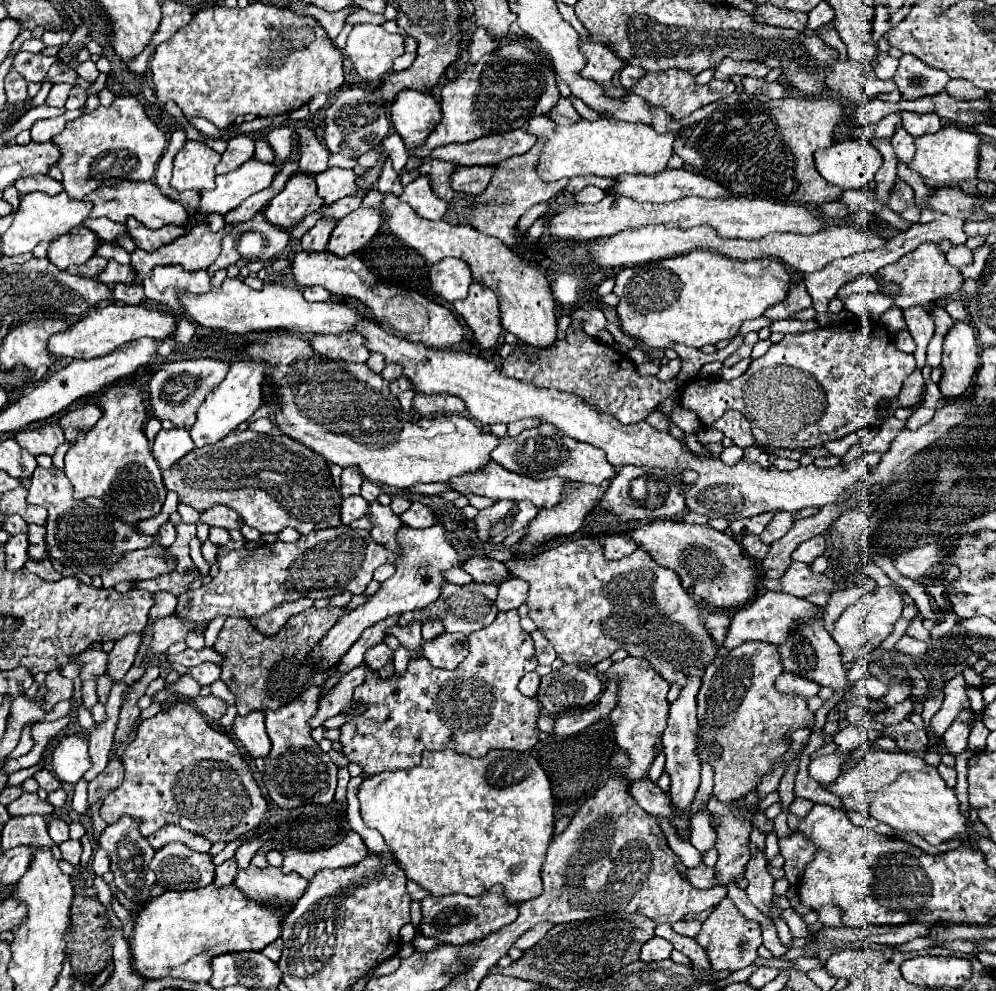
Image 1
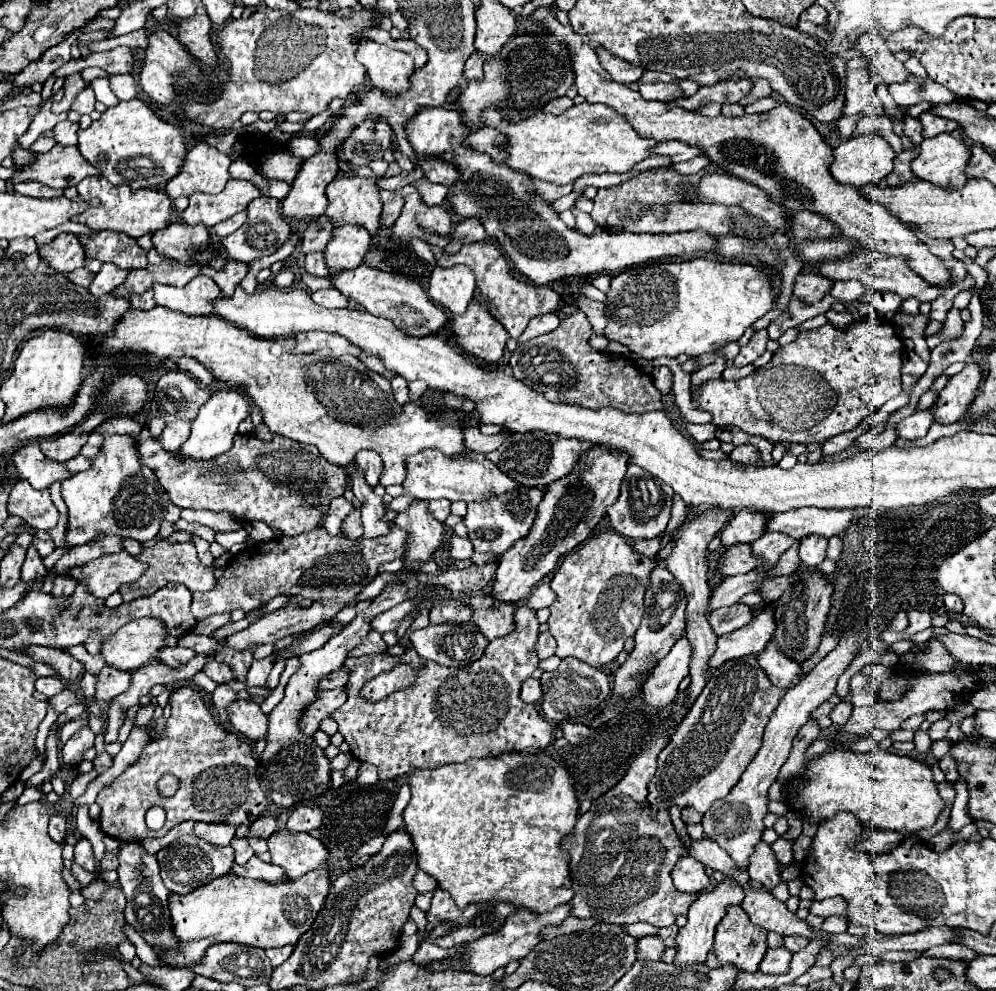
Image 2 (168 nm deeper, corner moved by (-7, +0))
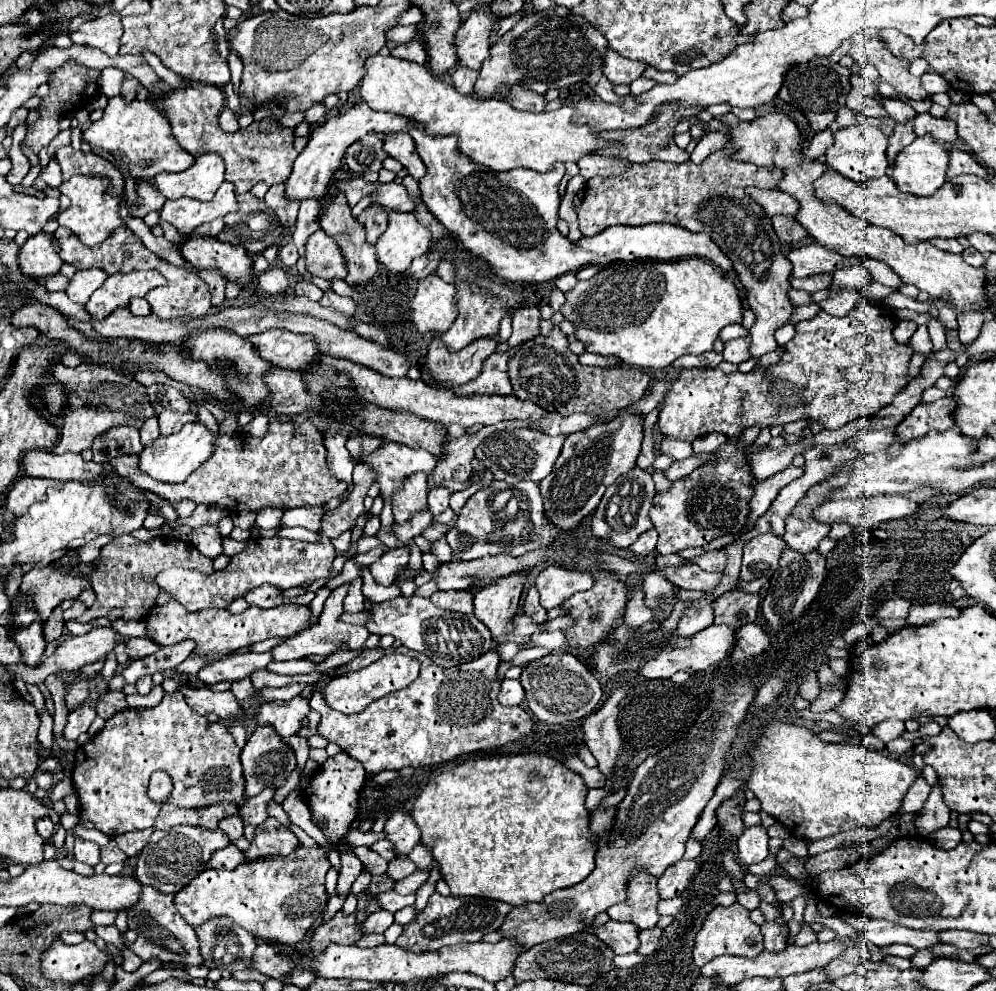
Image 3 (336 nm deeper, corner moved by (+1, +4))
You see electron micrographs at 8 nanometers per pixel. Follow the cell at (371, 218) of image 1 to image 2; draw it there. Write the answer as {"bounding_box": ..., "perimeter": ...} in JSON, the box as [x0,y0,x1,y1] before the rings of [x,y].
{"bounding_box":[323,226,371,272],"perimeter":[[[341,226],[333,230],[333,238],[329,240],[323,256],[325,264],[331,272],[353,270],[363,262],[371,244],[371,236],[361,226]]]}

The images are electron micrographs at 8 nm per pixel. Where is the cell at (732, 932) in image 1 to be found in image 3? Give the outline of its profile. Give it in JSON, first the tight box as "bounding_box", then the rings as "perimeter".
{"bounding_box":[693,902,763,966],"perimeter":[[[739,902],[731,906],[715,906],[701,930],[695,936],[695,948],[693,948],[693,962],[695,966],[705,966],[709,960],[721,956],[721,954],[731,954],[731,956],[743,956],[743,958],[755,958],[763,952],[763,936],[761,930],[755,922],[749,918],[749,910],[743,908]]]}

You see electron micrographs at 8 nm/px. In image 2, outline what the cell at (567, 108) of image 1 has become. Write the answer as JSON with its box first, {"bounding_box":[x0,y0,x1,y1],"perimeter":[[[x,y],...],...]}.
{"bounding_box":[543,96,573,114],"perimeter":[[[563,96],[563,98],[557,98],[557,100],[551,100],[549,104],[545,104],[543,112],[549,112],[549,114],[561,114],[561,112],[569,110],[571,106],[573,106],[573,100],[569,100],[567,96]]]}

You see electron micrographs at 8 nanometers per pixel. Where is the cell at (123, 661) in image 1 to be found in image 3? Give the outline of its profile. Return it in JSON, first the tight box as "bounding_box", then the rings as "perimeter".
{"bounding_box":[65,680,91,710],"perimeter":[[[81,680],[81,682],[77,682],[77,684],[73,684],[69,688],[69,692],[65,696],[69,710],[81,706],[89,698],[89,686],[91,686],[91,680]]]}

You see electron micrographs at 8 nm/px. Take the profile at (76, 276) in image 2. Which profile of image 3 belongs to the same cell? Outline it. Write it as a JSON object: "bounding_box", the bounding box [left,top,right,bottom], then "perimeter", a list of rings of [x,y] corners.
{"bounding_box":[45,274,69,290],"perimeter":[[[55,274],[55,276],[47,278],[45,284],[47,284],[49,290],[67,290],[67,286],[69,286],[69,278],[63,276],[63,274]]]}

